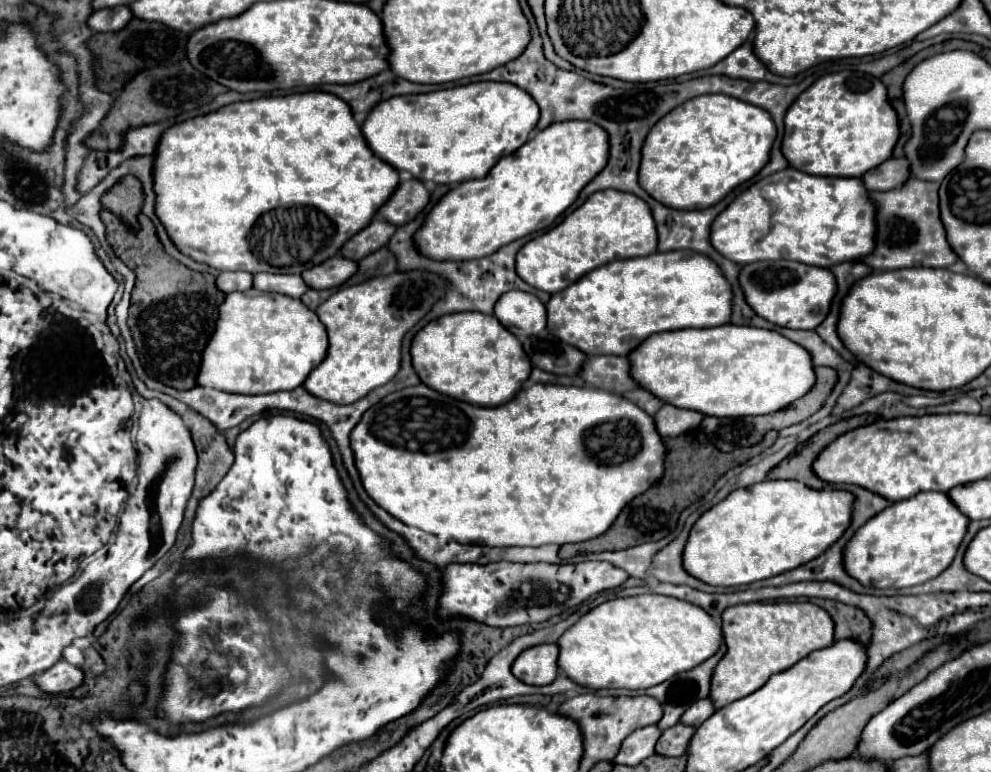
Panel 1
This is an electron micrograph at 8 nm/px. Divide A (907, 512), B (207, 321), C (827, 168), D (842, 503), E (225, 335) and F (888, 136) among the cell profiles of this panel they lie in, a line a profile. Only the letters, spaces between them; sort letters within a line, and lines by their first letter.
A
B
C F
D
E

